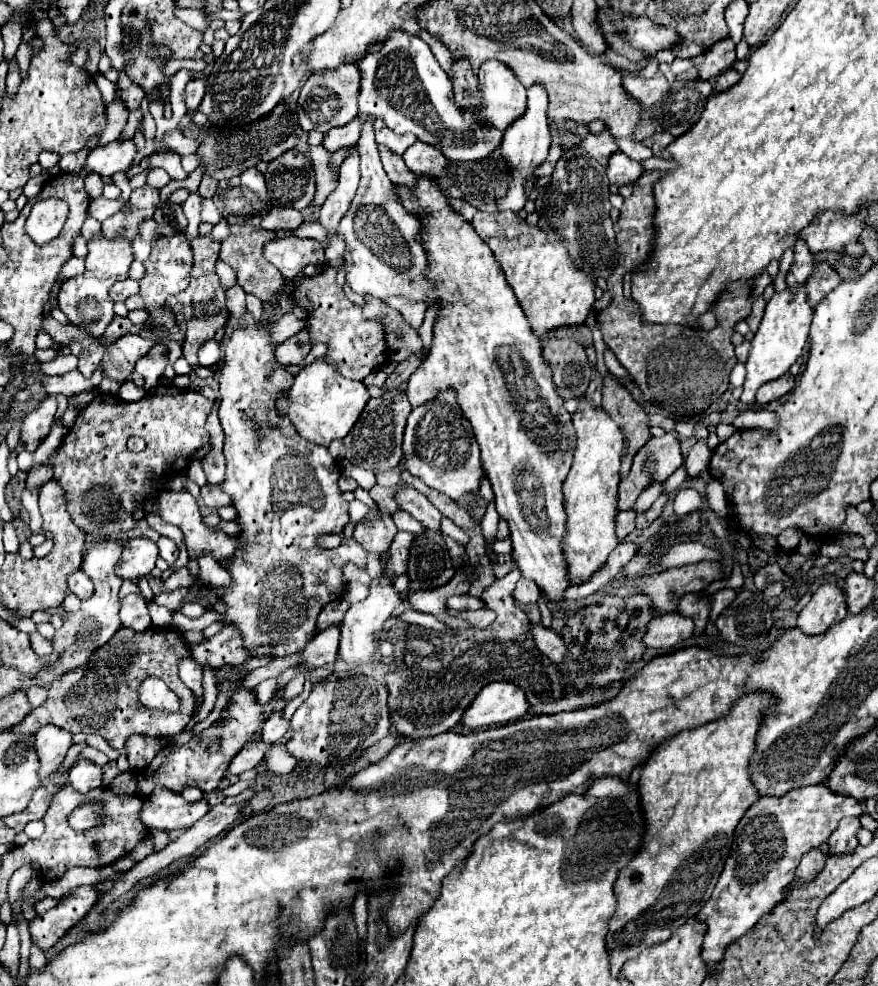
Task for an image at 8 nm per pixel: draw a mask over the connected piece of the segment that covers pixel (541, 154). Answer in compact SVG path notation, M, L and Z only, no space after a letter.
M534 83L532 87L528 87L528 107L526 107L524 115L520 119L516 119L516 123L512 123L512 127L508 127L502 137L502 155L508 161L508 165L512 167L514 179L508 187L506 197L498 201L498 211L510 209L510 211L518 213L524 207L524 181L546 159L548 147L550 147L546 111L548 111L548 93L544 91L544 87L540 87L540 83Z

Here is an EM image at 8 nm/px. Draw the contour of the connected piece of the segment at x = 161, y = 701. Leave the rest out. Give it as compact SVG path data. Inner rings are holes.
M148 677L138 689L140 703L146 709L164 709L172 711L172 707L166 707L166 683L160 677Z

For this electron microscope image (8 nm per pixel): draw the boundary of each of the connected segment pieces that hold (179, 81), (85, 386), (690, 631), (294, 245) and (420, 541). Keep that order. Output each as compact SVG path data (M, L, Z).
M180 69L178 73L172 75L170 79L170 103L172 103L172 117L168 121L160 121L166 125L164 131L172 131L178 127L178 121L186 115L186 107L184 107L184 87L188 85L188 81L192 79L194 71L190 69Z
M78 369L66 373L66 375L60 375L60 377L44 377L42 379L44 387L46 387L46 393L48 395L76 395L76 393L84 393L84 391L98 391L94 389L92 381L88 377L84 377Z
M678 613L658 615L650 621L644 635L644 643L654 649L672 649L678 643L694 635L694 619L686 619Z
M274 237L264 243L264 259L272 263L286 279L296 277L306 265L324 263L324 249L316 239Z
M442 533L414 537L406 571L410 577L410 593L418 589L438 589L446 585L454 573L456 569L452 567L452 559L444 547Z

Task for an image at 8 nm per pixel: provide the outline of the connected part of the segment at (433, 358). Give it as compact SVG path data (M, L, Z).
M424 175L418 179L418 185L414 189L398 187L398 195L408 213L416 213L424 219L422 241L430 263L428 275L436 285L436 291L432 295L436 295L436 301L442 305L434 323L432 347L420 369L408 379L406 395L408 399L412 399L412 407L418 407L422 401L432 399L440 391L456 391L460 409L464 417L472 423L472 431L482 449L482 469L492 483L496 495L496 511L510 527L514 547L512 557L518 563L522 575L526 579L532 579L552 605L560 607L566 601L566 589L576 585L568 575L564 555L568 517L562 495L562 483L570 471L576 449L576 435L570 423L570 413L564 409L564 399L556 395L552 369L548 367L548 363L544 363L542 341L532 335L528 317L518 305L512 289L506 285L504 273L500 271L500 265L496 263L490 247L478 237L478 233L462 215L454 213L434 181Z

